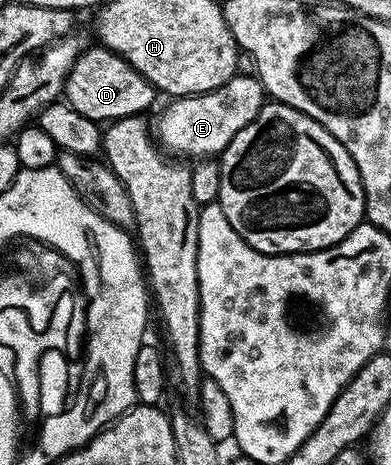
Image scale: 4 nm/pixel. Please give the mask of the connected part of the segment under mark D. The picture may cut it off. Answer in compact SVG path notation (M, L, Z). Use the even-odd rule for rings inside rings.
M100 43L83 48L81 55L72 63L72 71L68 71L64 99L80 115L88 115L88 119L99 123L119 121L125 117L136 117L145 114L146 108L156 98L154 86L132 67L132 63L125 61L112 50L104 48Z

